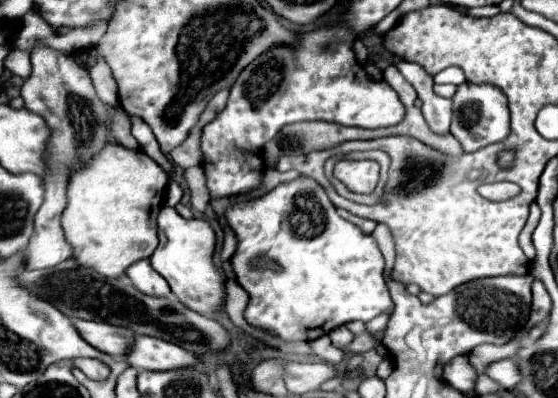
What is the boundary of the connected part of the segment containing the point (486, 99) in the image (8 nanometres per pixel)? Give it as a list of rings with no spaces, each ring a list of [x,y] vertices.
[[[462,84],[458,86],[454,100],[454,116],[452,116],[452,136],[462,144],[464,152],[476,152],[486,144],[504,140],[510,132],[510,112],[506,108],[506,98],[498,88],[484,84]]]

